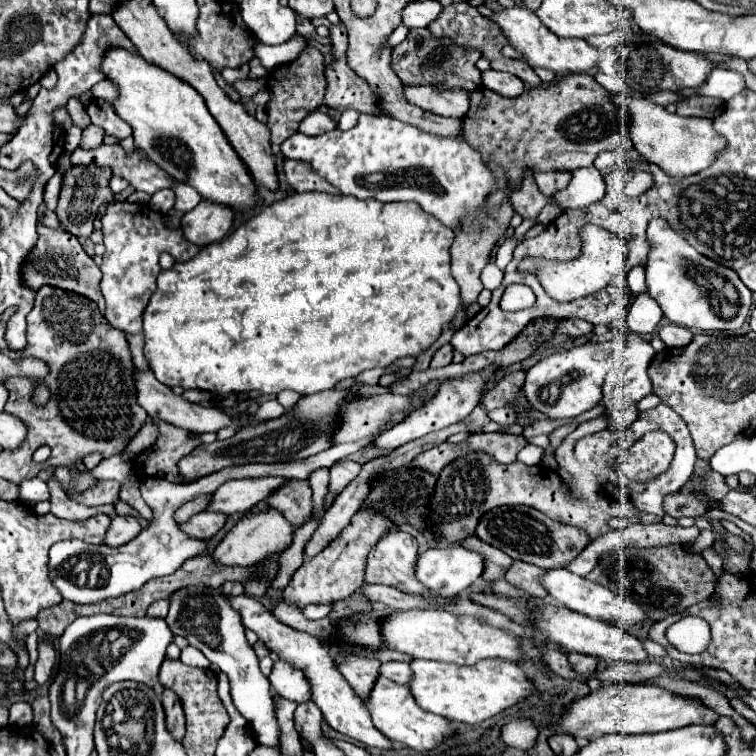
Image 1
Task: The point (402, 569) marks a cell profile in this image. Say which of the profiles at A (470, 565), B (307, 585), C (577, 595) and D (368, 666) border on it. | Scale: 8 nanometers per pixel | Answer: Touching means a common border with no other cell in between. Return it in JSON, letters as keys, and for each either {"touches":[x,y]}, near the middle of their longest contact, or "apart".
{"A":{"touches":[416,579]},"B":{"touches":[367,556]},"C":"apart","D":"apart"}

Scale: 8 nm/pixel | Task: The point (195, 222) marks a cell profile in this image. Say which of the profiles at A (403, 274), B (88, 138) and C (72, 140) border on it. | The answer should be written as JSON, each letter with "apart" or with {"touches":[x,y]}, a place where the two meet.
{"A":{"touches":[216,241]},"B":"apart","C":"apart"}

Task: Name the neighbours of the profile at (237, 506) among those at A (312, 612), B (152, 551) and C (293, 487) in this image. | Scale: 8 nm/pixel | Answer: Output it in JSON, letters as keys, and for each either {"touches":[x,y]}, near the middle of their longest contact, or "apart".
{"A":"apart","B":{"touches":[248,477]},"C":{"touches":[275,489]}}

